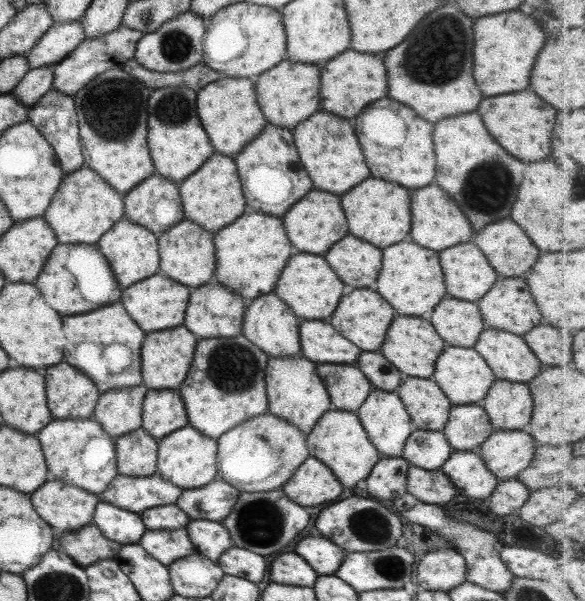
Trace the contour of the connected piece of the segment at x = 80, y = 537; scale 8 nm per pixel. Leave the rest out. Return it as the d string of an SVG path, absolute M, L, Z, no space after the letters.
M92 524L74 532L62 533L60 538L55 539L55 546L61 548L79 567L102 559L114 559L121 547L117 542L110 542Z

